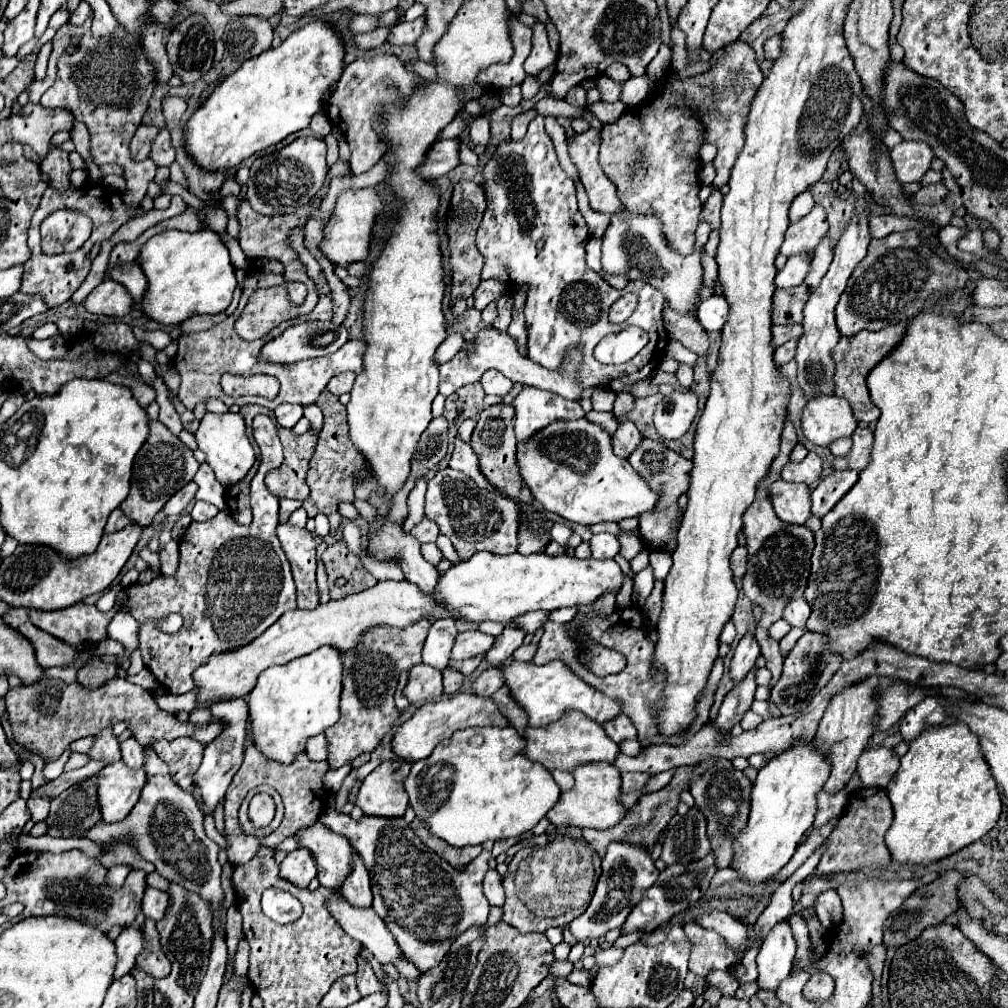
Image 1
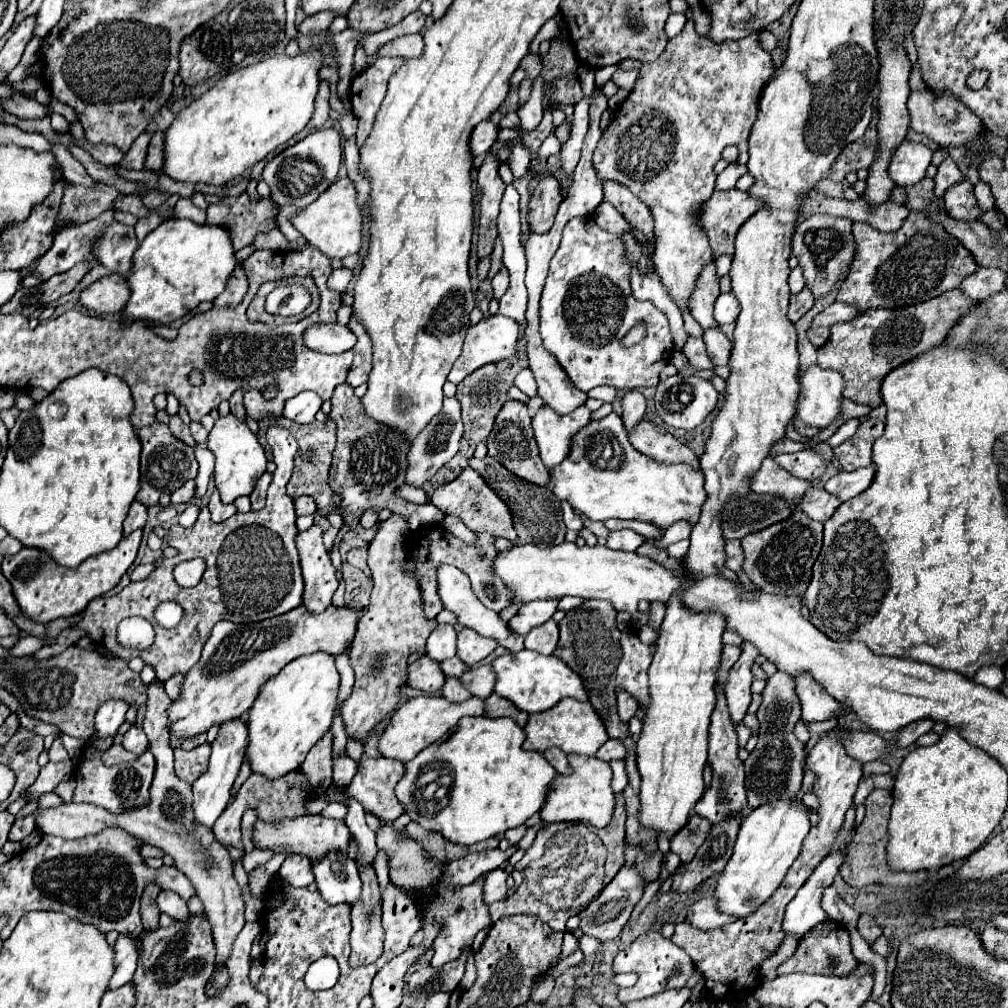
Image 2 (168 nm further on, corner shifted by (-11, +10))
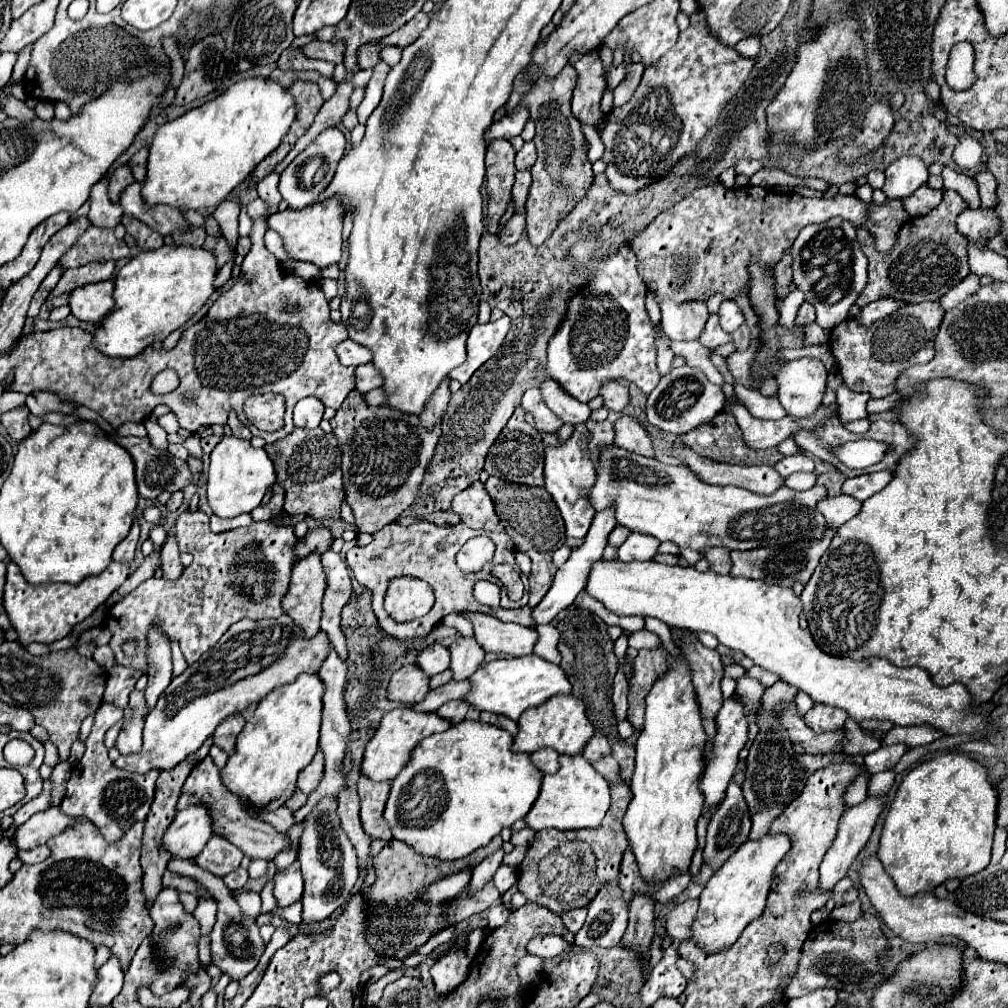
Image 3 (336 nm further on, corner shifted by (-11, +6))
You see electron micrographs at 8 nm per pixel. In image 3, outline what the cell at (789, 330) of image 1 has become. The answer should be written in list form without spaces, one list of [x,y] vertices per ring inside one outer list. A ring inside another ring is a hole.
[[[879,299],[879,301],[873,301],[873,303],[861,307],[861,313],[855,315],[855,317],[851,317],[851,319],[855,319],[855,321],[861,323],[861,325],[871,325],[871,323],[875,323],[877,319],[887,317],[889,313],[893,313],[893,311],[895,311],[897,307],[901,307],[901,305],[903,305],[901,301]]]

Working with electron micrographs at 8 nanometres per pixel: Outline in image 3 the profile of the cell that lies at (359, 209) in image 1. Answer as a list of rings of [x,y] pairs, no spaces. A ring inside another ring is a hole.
[[[329,197],[325,201],[309,205],[307,209],[301,209],[299,213],[295,213],[293,209],[277,211],[267,219],[267,225],[283,237],[285,249],[297,261],[311,261],[311,263],[315,263],[317,267],[323,269],[323,267],[329,267],[329,265],[333,265],[341,259],[343,217],[345,217],[343,203],[337,197]]]

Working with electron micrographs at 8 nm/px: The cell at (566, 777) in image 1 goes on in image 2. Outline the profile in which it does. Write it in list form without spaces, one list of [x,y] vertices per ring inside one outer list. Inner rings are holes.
[[[547,749],[547,751],[543,751],[543,755],[545,755],[545,759],[553,765],[553,769],[555,769],[559,775],[571,773],[571,767],[569,767],[569,763],[567,763],[567,755],[565,755],[561,749]]]

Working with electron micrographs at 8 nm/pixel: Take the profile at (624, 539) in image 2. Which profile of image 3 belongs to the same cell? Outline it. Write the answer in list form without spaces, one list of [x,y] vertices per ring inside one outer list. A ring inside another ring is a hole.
[[[631,533],[627,541],[617,549],[621,561],[651,561],[657,553],[659,541],[643,533]]]

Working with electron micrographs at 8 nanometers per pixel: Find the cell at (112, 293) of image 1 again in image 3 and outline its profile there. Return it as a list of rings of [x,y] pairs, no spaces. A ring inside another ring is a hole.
[[[109,279],[103,283],[83,285],[83,287],[75,289],[75,293],[69,295],[71,313],[79,321],[99,323],[115,307],[113,289],[115,289],[115,283]]]

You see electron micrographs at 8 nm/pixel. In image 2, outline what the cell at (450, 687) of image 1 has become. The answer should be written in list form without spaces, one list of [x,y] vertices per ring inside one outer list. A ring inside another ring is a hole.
[[[451,677],[451,679],[445,681],[441,695],[447,701],[451,701],[451,703],[463,703],[463,701],[467,701],[471,697],[471,693],[467,693],[467,689],[463,687],[463,683],[459,679],[455,679],[455,677]]]

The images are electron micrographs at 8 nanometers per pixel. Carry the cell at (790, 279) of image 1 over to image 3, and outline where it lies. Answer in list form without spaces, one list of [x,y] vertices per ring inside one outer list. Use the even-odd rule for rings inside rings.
[[[799,287],[789,289],[789,293],[785,295],[785,299],[783,299],[781,307],[779,307],[779,313],[781,313],[779,323],[783,327],[793,327],[795,325],[795,313],[797,313],[797,309],[799,309],[799,305],[803,301],[805,301],[805,297],[803,297],[803,291]]]

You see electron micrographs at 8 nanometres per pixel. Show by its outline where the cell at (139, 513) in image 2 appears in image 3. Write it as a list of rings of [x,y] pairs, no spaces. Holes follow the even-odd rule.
[[[139,519],[133,521],[133,527],[129,531],[129,535],[115,547],[113,551],[113,559],[115,561],[131,561],[133,559],[133,553],[135,553],[135,545],[139,541],[139,533],[141,533],[141,527],[139,527]]]

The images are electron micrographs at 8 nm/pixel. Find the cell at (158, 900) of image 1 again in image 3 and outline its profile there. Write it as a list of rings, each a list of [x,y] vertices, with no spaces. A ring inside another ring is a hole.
[[[163,889],[157,895],[153,907],[155,911],[151,911],[151,919],[155,921],[155,929],[151,937],[155,941],[155,947],[159,949],[159,955],[167,957],[167,965],[163,967],[163,973],[159,973],[159,977],[155,977],[155,981],[151,983],[151,991],[155,995],[165,995],[175,987],[179,987],[183,973],[195,971],[199,967],[197,943],[201,937],[201,927],[199,927],[199,921],[195,921],[195,917],[183,909],[183,903],[179,901],[179,895],[175,889]]]

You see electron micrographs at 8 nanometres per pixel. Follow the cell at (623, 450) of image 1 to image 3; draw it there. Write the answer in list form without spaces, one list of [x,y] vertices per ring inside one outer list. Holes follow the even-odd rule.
[[[607,383],[603,387],[603,393],[599,393],[605,401],[605,407],[611,409],[611,411],[617,411],[617,413],[623,413],[625,407],[631,403],[631,395],[629,395],[629,389],[621,383]]]

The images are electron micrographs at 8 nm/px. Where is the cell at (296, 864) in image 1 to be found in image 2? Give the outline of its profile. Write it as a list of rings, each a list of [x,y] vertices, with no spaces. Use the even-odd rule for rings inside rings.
[[[287,855],[283,861],[279,875],[291,885],[291,887],[309,887],[313,883],[311,875],[311,859],[303,855]]]

